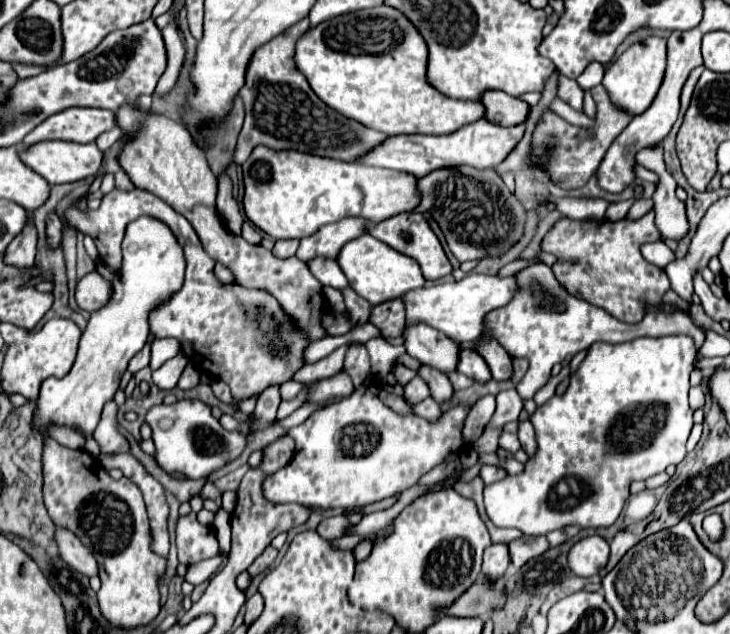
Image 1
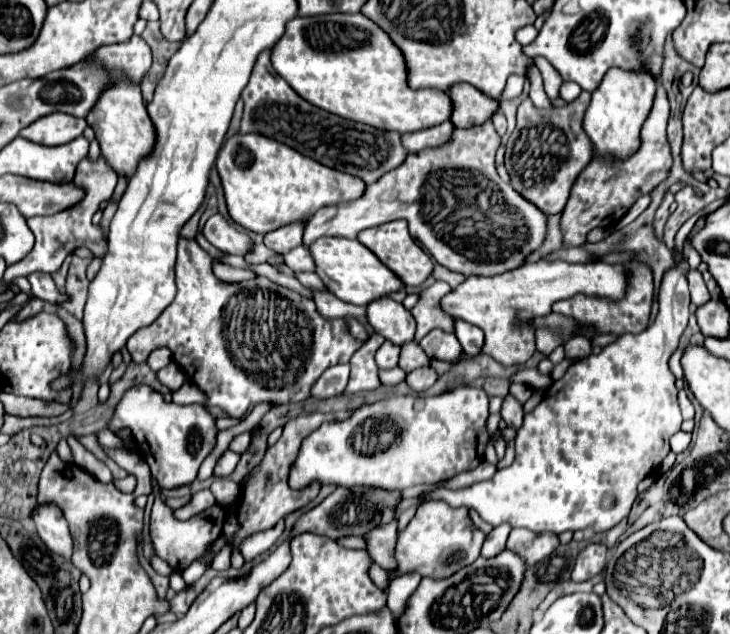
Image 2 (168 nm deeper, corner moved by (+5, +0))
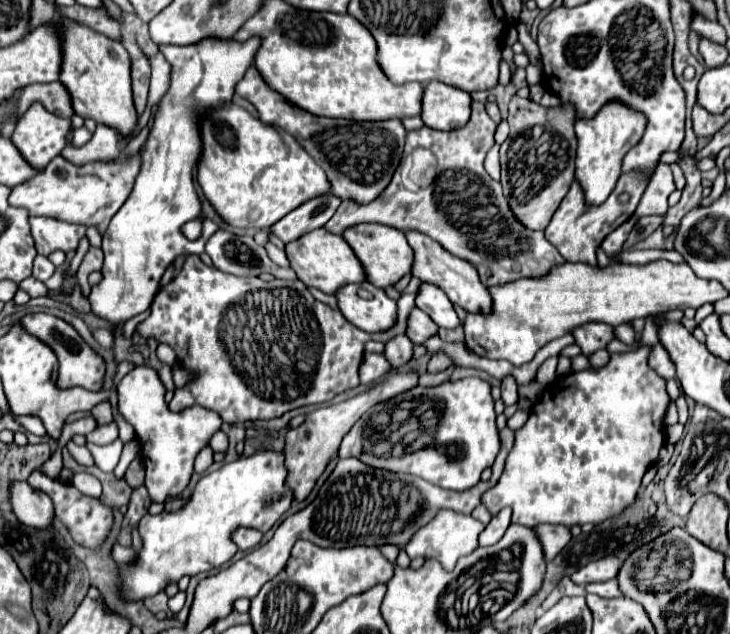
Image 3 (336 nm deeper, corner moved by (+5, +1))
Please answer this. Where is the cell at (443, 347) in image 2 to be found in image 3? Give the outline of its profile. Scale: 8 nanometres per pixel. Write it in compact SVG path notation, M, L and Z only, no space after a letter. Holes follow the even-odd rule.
M414 308L414 312L410 312L408 326L406 326L406 336L412 340L412 344L422 344L428 336L432 336L436 332L438 332L438 326L430 320L430 316L426 316L418 308Z

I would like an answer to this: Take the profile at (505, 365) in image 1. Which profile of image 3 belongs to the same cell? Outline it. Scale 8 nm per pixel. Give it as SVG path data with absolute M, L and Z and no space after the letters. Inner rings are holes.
M420 284L416 294L416 308L422 308L440 328L456 328L460 324L454 306L436 284Z

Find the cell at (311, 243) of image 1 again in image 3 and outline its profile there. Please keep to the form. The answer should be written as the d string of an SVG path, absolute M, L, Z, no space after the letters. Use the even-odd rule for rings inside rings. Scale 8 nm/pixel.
M472 102L470 108L472 116L460 130L436 132L422 126L406 134L404 154L410 154L418 146L432 148L442 162L442 170L432 186L422 190L406 190L400 178L392 180L380 198L370 204L362 206L354 202L342 202L324 228L334 234L342 234L348 226L360 222L378 222L402 232L424 232L454 256L474 264L486 286L508 284L520 278L546 276L550 268L564 264L558 250L544 238L544 232L532 232L514 218L502 194L500 182L486 174L482 164L494 144L496 122L490 120L482 102Z

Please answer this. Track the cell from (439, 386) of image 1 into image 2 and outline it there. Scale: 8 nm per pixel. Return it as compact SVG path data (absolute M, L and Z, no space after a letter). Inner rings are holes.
M406 343L406 345L402 345L398 365L406 373L410 373L410 371L420 369L420 367L430 367L430 357L426 357L426 353L422 353L422 347L418 343Z

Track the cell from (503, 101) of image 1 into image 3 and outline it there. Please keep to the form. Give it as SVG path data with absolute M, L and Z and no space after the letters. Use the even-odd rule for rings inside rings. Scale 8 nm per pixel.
M430 82L424 86L420 118L434 130L462 128L470 120L470 94L442 82Z

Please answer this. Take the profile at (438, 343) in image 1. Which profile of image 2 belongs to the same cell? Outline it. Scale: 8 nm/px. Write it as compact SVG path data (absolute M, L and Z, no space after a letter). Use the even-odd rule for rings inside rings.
M388 297L376 299L368 305L368 323L378 335L398 347L406 341L414 341L414 317L410 317L410 311L406 311L400 303Z

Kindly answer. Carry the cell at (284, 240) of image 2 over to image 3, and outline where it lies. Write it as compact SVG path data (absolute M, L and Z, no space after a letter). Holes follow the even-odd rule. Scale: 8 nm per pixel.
M330 192L316 196L314 200L306 200L306 204L300 204L292 212L288 212L270 230L282 242L292 242L310 230L322 228L334 216L340 202L342 200Z

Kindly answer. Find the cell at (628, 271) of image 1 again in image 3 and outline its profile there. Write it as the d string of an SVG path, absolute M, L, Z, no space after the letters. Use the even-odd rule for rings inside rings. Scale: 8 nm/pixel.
M584 324L572 330L572 336L576 338L576 344L582 348L584 356L594 354L596 350L602 350L608 346L610 340L614 340L614 328L610 324Z

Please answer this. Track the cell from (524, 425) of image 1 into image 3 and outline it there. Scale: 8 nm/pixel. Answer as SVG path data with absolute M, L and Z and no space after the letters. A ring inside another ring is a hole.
M504 376L502 378L502 400L504 400L506 406L510 406L510 404L514 404L518 400L514 376Z

